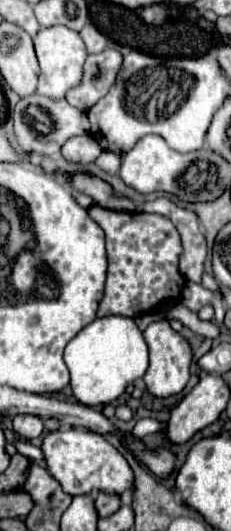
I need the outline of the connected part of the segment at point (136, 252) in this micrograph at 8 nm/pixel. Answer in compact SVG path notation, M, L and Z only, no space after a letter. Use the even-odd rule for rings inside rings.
M98 204L90 208L90 216L106 232L108 250L108 280L98 316L122 314L136 318L146 312L158 312L166 300L178 302L184 288L184 276L178 270L182 244L178 230L174 230L168 218L142 212L116 212Z

